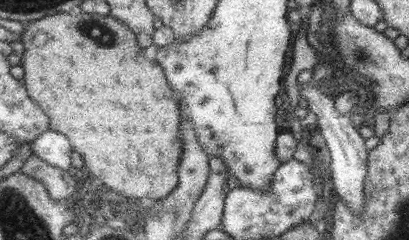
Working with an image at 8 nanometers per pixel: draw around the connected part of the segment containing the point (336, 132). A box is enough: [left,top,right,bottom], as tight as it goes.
[298,82,368,216]

